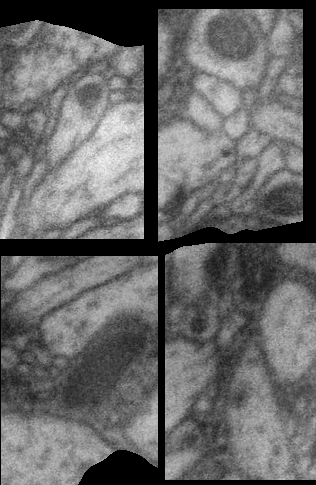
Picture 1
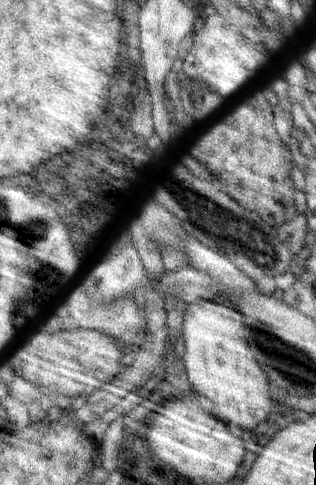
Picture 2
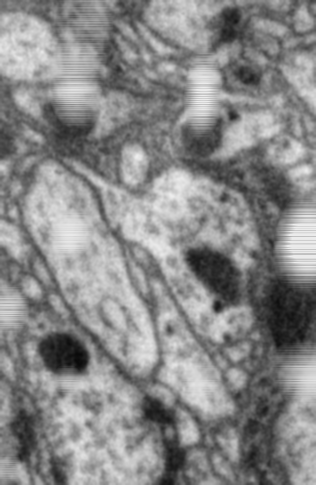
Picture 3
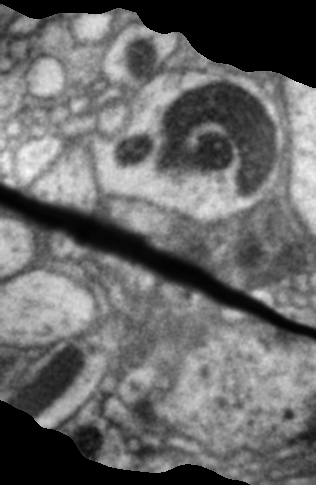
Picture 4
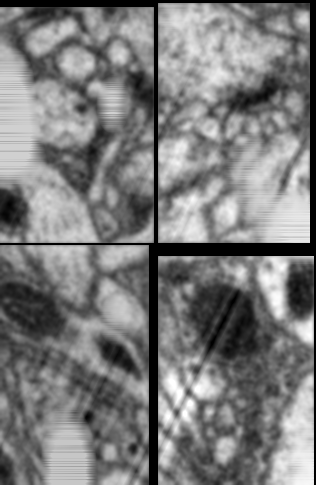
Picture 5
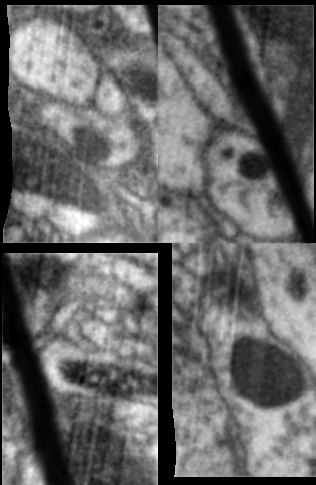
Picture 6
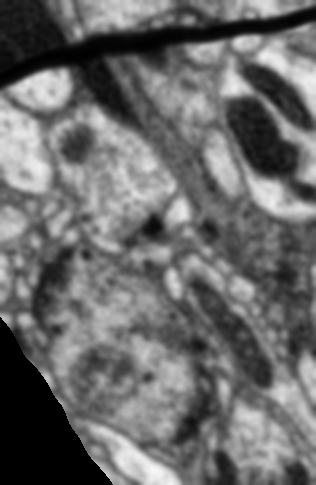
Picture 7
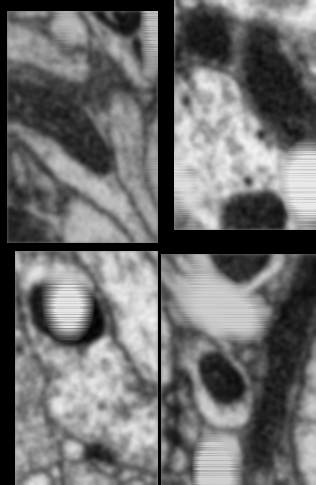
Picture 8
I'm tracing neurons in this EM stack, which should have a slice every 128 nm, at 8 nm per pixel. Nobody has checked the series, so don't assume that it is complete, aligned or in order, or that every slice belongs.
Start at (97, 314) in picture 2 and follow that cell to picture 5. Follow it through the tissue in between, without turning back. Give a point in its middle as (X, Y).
(225, 213)

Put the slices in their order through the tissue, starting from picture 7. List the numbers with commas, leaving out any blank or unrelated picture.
7, 4, 2, 5, 1, 3, 6, 8

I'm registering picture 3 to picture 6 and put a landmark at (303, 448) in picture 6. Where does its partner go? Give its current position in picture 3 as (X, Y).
(101, 429)

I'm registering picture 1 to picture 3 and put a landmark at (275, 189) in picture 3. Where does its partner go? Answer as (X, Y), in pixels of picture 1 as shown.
(198, 118)

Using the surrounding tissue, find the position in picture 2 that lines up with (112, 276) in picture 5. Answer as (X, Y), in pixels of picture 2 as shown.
(163, 267)

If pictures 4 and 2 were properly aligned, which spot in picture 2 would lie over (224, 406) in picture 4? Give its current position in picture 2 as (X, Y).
(267, 164)

